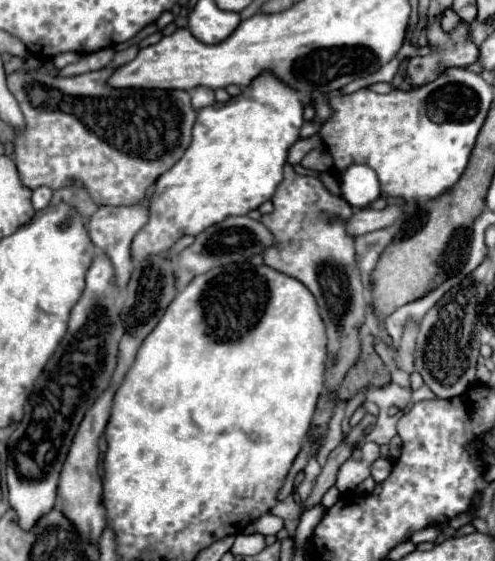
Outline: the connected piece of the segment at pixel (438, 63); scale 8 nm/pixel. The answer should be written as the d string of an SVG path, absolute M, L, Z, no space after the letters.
M437 18L425 30L427 30L427 42L431 46L431 54L427 54L427 56L415 56L415 58L409 58L409 62L407 62L407 74L405 74L405 78L411 82L413 88L419 88L423 84L433 82L447 68L453 68L453 66L465 68L465 66L471 66L473 62L477 62L479 48L467 38L467 34L469 34L469 24L467 22L461 20L451 32L445 32L441 28L441 20Z

